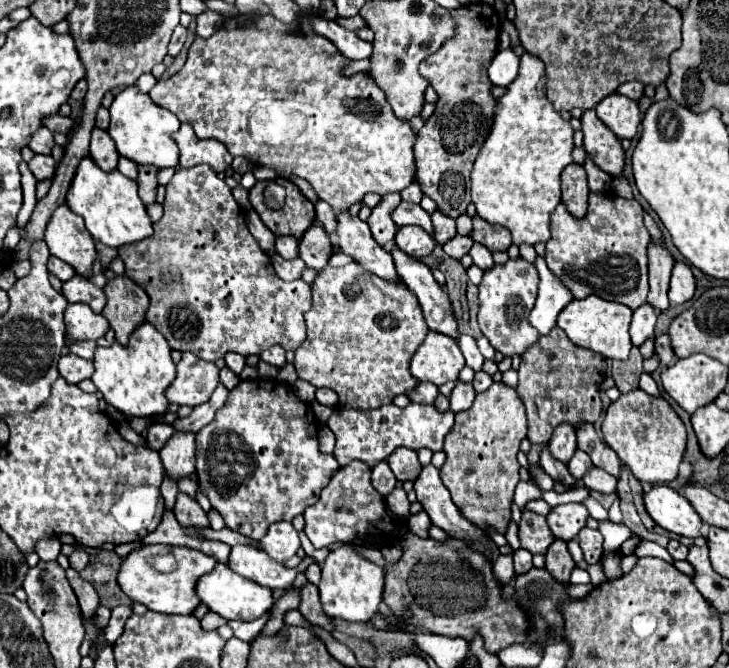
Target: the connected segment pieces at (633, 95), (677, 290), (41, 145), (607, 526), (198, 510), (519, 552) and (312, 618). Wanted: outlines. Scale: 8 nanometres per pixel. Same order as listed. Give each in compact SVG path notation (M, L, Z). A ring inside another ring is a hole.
M638 81L622 83L622 85L616 89L616 93L624 95L624 97L628 97L628 99L634 99L634 101L642 97L642 91L644 91L644 85L642 85L642 83L638 83Z
M676 261L672 269L672 277L670 277L670 291L668 291L670 303L672 305L686 303L694 297L694 293L696 293L696 279L692 275L690 265Z
M40 127L38 131L32 133L28 145L30 145L30 149L34 153L50 153L50 149L54 145L54 137L52 137L52 133L46 127Z
M598 521L600 533L604 535L604 551L616 551L620 545L632 537L632 531L626 525L616 525L612 521Z
M178 493L176 497L176 505L174 505L174 515L178 519L178 523L182 527L190 527L192 523L200 523L200 525L208 525L208 517L204 513L204 509L198 505L196 499L192 499L186 493Z
M516 549L514 553L514 573L524 573L532 567L532 553L526 549Z
M306 583L300 589L300 607L298 609L310 623L332 631L332 623L330 623L330 619L324 615L322 607L320 607L320 597L318 597L318 587L316 585Z

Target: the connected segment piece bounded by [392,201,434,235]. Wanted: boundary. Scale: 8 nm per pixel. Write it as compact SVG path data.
M402 201L402 203L396 207L392 219L394 219L394 223L396 223L398 227L402 227L402 225L418 225L418 227L422 227L424 231L428 231L430 235L434 235L432 219L430 219L430 215L428 215L420 205L412 205L412 203Z

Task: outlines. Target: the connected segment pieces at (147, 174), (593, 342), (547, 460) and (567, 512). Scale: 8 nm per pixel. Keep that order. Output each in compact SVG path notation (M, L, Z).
M138 165L138 187L140 187L140 199L144 205L156 203L156 189L158 189L158 167L150 165Z
M588 295L586 299L570 301L560 311L558 327L564 329L568 339L578 347L586 347L608 359L628 359L628 353L632 347L630 335L628 335L630 319L632 319L632 309L628 309L626 305L616 301L604 301L596 295Z
M542 445L540 467L542 467L554 481L560 481L560 483L566 483L566 485L576 485L576 479L570 475L568 467L566 467L562 461L552 459L552 453L550 453L548 445Z
M566 503L552 507L550 513L546 515L548 527L552 529L554 537L564 541L574 539L578 531L586 525L586 519L588 519L588 511L582 503Z

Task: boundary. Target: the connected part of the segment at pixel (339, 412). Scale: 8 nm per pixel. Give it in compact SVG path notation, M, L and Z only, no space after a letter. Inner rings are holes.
M410 403L404 409L396 405L384 405L376 411L344 411L342 407L336 407L326 425L336 435L334 457L342 467L354 459L360 459L374 467L378 461L384 461L396 447L408 447L414 451L428 447L432 451L440 451L446 433L454 425L454 413L450 409L440 413L434 405L418 403Z

